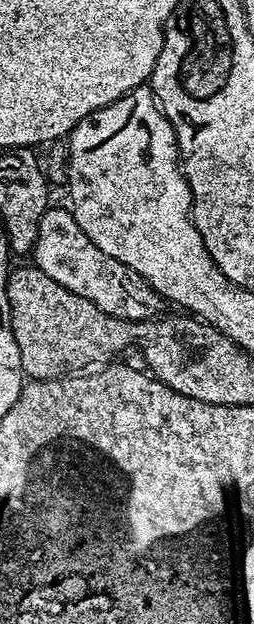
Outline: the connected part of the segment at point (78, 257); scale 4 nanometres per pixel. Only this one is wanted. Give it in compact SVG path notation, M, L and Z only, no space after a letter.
M49 207L38 223L38 239L30 254L34 265L50 275L55 282L74 294L80 295L100 307L106 315L115 319L151 319L157 316L158 294L130 267L107 254L103 244L92 241L79 227L75 217L67 208Z

